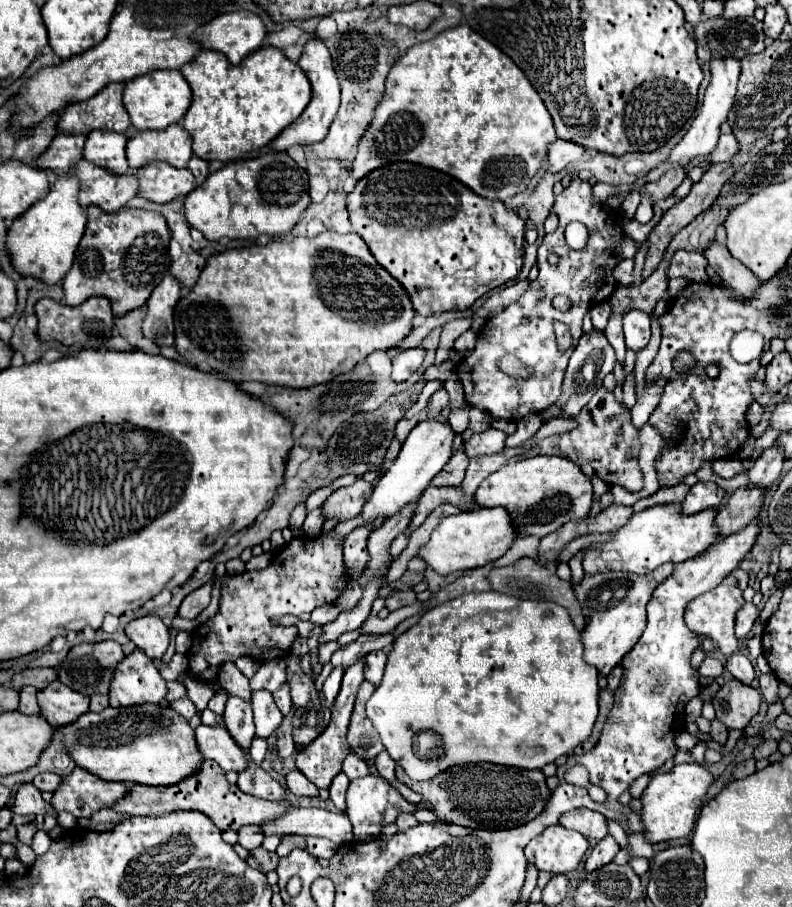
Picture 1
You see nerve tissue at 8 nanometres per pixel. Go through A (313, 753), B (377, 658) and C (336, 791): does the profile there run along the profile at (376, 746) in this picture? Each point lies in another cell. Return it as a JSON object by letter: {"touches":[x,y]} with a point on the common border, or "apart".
{"A":{"touches":[350,717]},"B":{"touches":[370,682]},"C":"apart"}

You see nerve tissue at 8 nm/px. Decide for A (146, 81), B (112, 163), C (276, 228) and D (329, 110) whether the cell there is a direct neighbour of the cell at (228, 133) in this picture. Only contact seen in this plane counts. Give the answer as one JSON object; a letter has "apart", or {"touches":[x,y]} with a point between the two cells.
{"A":{"touches":[191,92]},"B":"apart","C":{"touches":[233,161]},"D":{"touches":[303,109]}}

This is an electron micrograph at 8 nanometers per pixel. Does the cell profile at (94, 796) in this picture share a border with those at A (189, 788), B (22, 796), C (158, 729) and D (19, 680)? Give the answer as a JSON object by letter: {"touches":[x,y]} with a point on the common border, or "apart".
{"A":{"touches":[119,799]},"B":{"touches":[53,807]},"C":{"touches":[99,776]},"D":"apart"}

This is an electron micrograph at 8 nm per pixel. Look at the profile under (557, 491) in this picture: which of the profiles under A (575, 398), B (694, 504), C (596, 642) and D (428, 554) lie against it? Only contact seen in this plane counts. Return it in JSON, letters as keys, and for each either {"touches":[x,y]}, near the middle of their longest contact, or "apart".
{"A":"apart","B":"apart","C":"apart","D":{"touches":[508,515]}}

